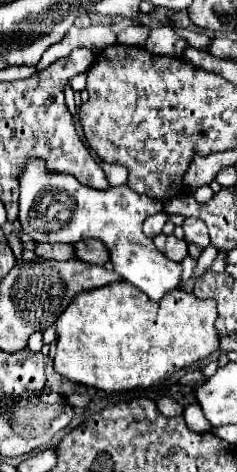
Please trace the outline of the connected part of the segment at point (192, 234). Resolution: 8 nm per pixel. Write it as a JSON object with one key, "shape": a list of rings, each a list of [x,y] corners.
{"shape":[[[188,217],[182,225],[184,233],[186,233],[186,243],[196,243],[198,247],[208,247],[210,245],[210,235],[208,229],[204,227],[204,223],[200,219],[192,219]]]}

